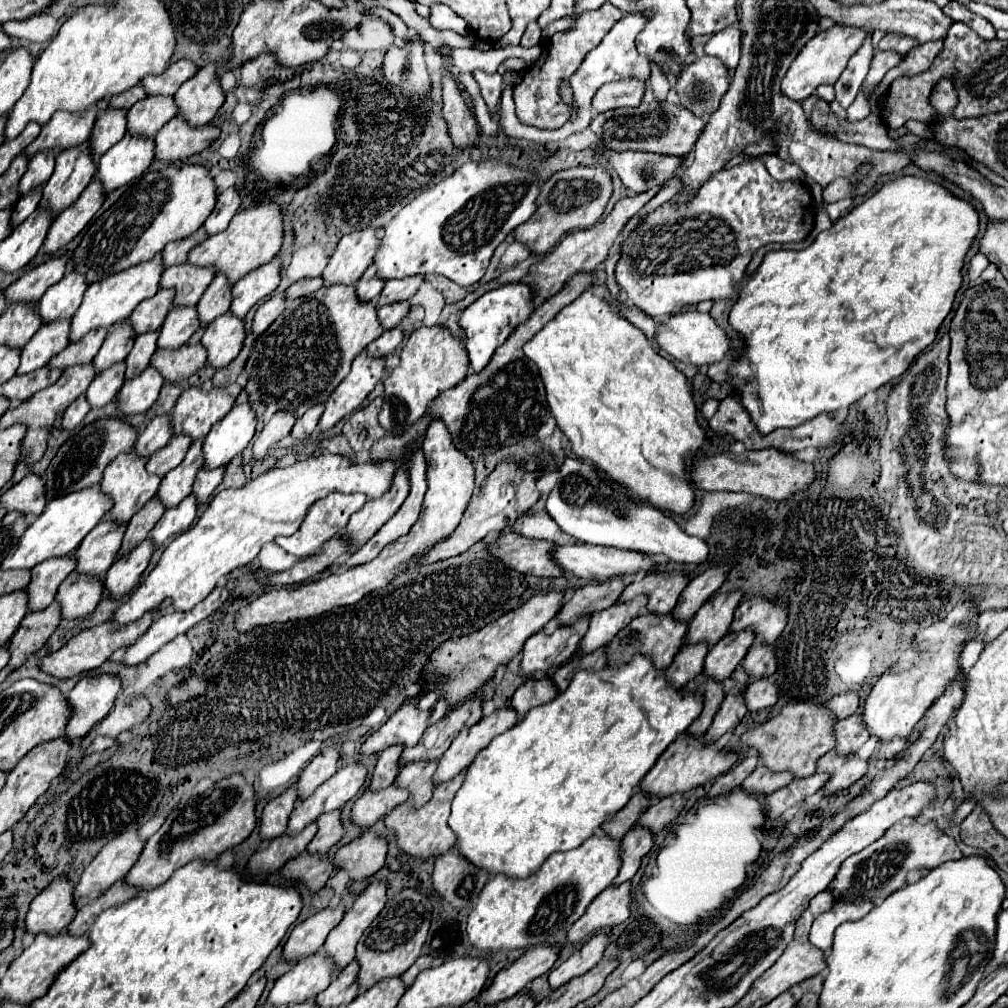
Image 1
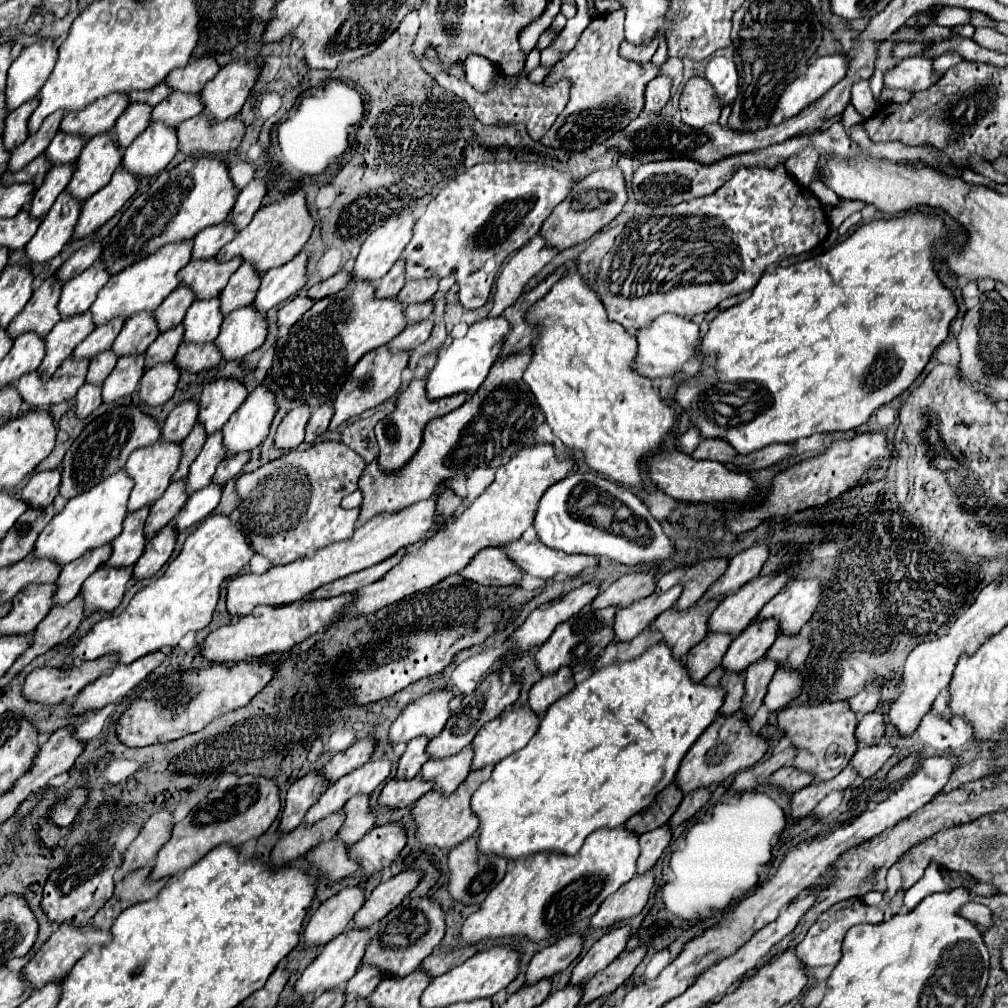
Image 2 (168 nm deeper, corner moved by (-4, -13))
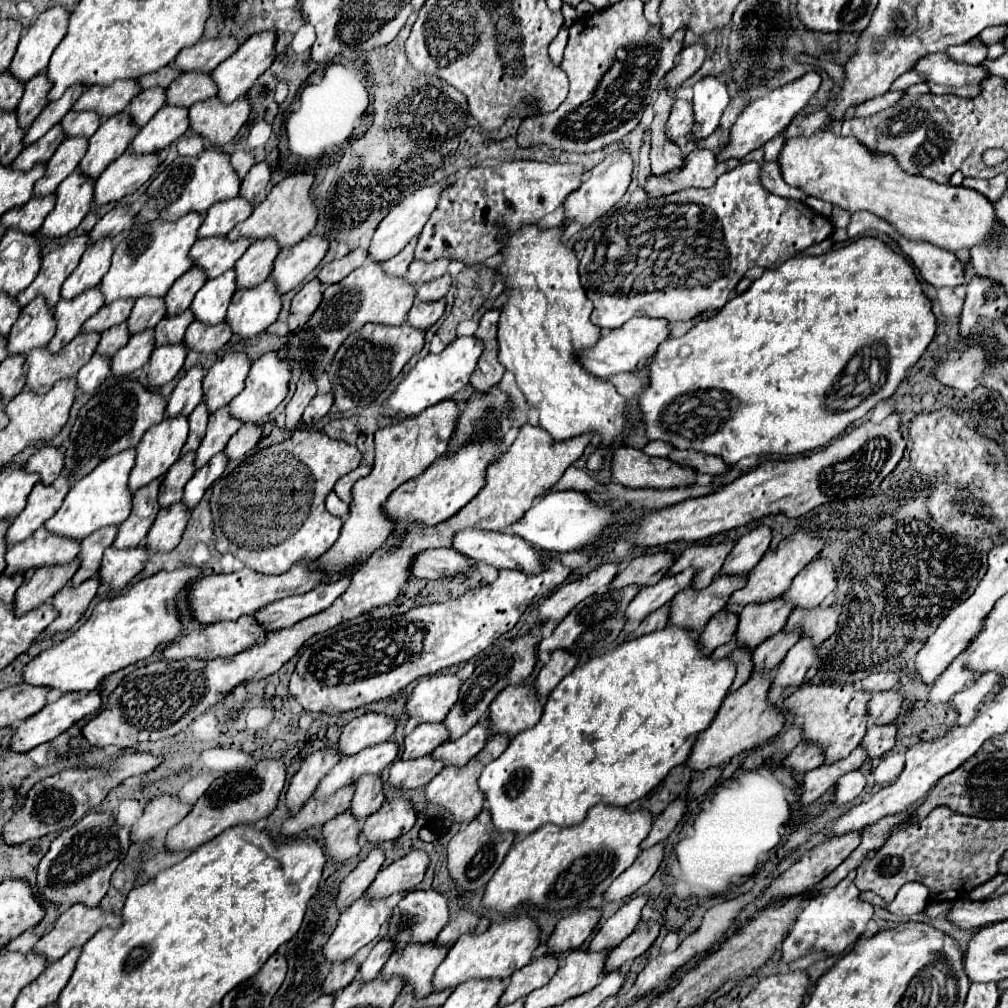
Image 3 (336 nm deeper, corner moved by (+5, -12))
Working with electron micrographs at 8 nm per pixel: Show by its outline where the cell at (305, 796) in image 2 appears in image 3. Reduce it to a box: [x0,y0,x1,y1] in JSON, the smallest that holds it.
[286,747,342,813]

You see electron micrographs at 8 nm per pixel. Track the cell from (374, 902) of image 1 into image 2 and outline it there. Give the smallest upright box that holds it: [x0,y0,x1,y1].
[353,870,421,930]

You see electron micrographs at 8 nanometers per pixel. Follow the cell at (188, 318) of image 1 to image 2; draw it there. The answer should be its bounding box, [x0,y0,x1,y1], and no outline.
[183,298,223,344]

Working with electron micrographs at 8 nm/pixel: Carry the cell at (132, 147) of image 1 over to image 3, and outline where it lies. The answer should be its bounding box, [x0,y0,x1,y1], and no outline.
[132,105,188,153]

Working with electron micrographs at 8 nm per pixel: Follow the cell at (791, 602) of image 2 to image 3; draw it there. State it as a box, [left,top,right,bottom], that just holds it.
[782,557,834,607]

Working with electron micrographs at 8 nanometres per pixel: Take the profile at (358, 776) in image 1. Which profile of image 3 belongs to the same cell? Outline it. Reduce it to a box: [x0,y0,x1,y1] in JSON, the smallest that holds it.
[314,739,398,799]

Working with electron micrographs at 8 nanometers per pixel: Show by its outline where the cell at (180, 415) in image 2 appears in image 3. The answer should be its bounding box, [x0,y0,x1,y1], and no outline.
[166,365,204,417]

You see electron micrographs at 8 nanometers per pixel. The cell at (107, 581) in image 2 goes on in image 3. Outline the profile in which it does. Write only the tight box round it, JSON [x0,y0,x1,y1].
[100,545,148,591]

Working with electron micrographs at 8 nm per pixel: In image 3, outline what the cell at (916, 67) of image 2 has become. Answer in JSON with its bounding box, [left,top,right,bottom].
[914,53,990,97]

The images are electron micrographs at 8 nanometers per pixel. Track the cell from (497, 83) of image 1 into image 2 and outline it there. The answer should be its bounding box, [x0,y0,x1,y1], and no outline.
[465,54,497,92]

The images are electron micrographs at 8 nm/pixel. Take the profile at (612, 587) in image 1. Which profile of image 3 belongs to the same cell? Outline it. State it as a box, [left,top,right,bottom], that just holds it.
[610,551,674,589]

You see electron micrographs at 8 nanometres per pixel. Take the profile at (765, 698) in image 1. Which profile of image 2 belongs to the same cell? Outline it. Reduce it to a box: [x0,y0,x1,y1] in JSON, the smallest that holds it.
[763,668,803,712]

